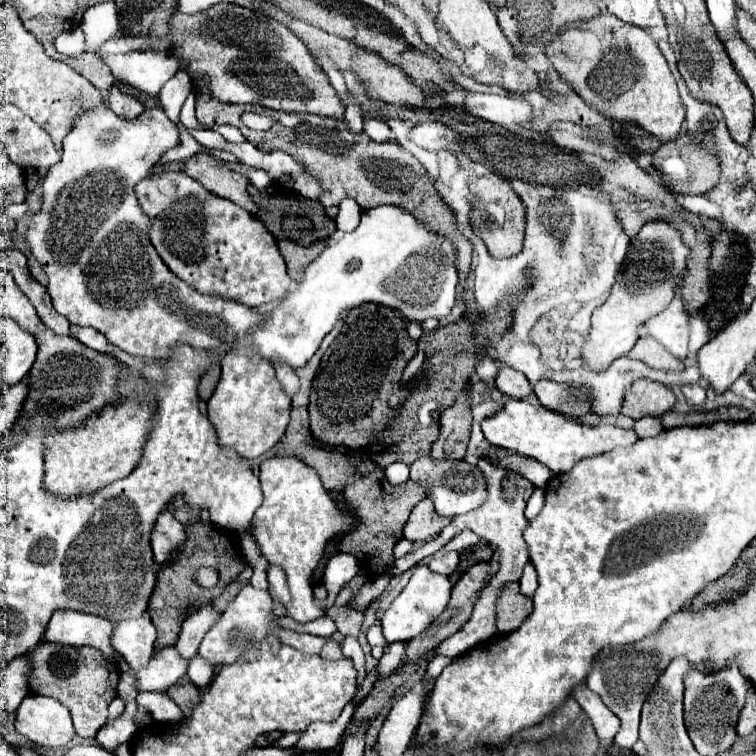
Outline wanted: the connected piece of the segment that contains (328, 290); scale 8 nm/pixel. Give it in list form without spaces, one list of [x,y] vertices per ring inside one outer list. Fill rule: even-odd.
[[[383,204],[383,206],[371,208],[371,210],[367,210],[367,212],[361,214],[361,224],[359,224],[353,232],[343,234],[339,240],[335,240],[333,244],[329,244],[329,246],[321,252],[321,256],[305,268],[305,278],[303,278],[299,284],[293,286],[293,290],[283,298],[283,302],[271,312],[271,318],[267,318],[267,322],[265,322],[259,330],[251,332],[251,334],[247,336],[245,342],[247,342],[249,346],[253,346],[253,348],[257,350],[259,356],[263,356],[263,358],[267,358],[267,360],[279,358],[279,360],[289,362],[291,368],[301,368],[301,366],[305,366],[307,360],[317,352],[321,340],[333,330],[333,326],[335,326],[337,320],[341,318],[341,312],[343,312],[343,310],[351,310],[351,308],[355,308],[355,306],[361,306],[361,304],[365,304],[365,302],[375,302],[375,304],[385,304],[385,306],[397,308],[407,320],[445,318],[445,316],[451,312],[453,304],[455,304],[455,286],[457,286],[457,282],[459,282],[459,274],[457,274],[457,266],[455,266],[455,258],[457,258],[457,252],[455,252],[453,242],[451,242],[449,238],[445,238],[443,234],[439,234],[439,232],[435,232],[435,230],[429,230],[429,226],[425,228],[423,222],[419,222],[417,218],[413,218],[413,214],[409,214],[409,210],[405,210],[405,208],[401,208],[401,206],[391,206],[391,204]]]

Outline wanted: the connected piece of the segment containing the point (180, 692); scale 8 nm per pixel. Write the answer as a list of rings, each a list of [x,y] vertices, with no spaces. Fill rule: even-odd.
[[[193,684],[173,686],[167,690],[167,694],[175,700],[175,704],[183,710],[185,716],[189,716],[193,712],[193,708],[197,706],[197,702],[201,702],[201,690]]]

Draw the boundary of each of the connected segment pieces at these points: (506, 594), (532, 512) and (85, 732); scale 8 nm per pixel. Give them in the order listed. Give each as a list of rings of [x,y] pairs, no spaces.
[[[511,582],[503,588],[497,600],[497,630],[513,632],[521,626],[521,622],[531,614],[533,600],[523,596],[519,590],[519,582]]]
[[[535,488],[533,496],[531,496],[531,498],[529,498],[529,502],[527,502],[525,516],[527,516],[527,518],[535,518],[535,516],[541,512],[543,500],[545,500],[545,494],[543,494],[543,490],[541,490],[541,488]]]
[[[41,642],[31,654],[33,670],[29,676],[29,688],[35,694],[51,696],[59,700],[73,716],[75,732],[83,738],[95,738],[97,730],[107,722],[107,706],[117,696],[119,668],[103,658],[95,648],[71,648],[59,644]]]

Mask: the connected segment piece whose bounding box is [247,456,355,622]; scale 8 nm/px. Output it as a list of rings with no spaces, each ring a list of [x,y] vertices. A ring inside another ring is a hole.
[[[273,456],[265,460],[259,468],[259,480],[263,490],[263,504],[255,512],[247,532],[255,538],[267,562],[285,570],[293,596],[293,602],[287,606],[287,614],[297,622],[311,622],[325,612],[314,604],[309,578],[317,568],[327,542],[337,534],[347,534],[355,526],[355,516],[351,510],[339,508],[339,504],[323,488],[319,474],[311,466],[305,466],[301,458]],[[305,591],[312,595],[311,598],[305,596]]]

